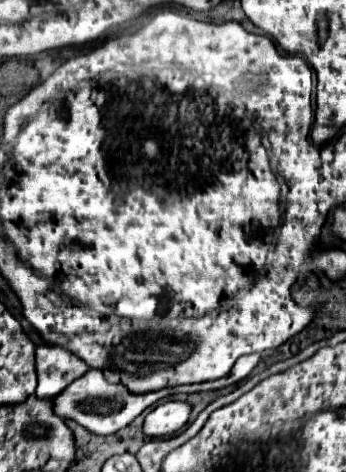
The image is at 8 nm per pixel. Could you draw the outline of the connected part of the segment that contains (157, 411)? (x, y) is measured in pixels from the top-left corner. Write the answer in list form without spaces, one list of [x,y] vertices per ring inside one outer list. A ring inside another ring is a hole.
[[[186,402],[160,404],[144,418],[142,432],[150,438],[170,436],[188,422],[188,416],[190,416],[190,406]]]

